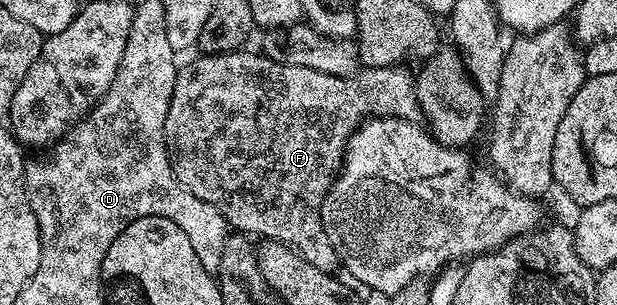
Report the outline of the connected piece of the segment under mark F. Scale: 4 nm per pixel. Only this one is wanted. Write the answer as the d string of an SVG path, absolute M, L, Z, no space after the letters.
M249 51L220 52L217 56L201 54L198 55L198 60L193 60L190 64L182 63L178 67L175 90L171 94L171 102L167 106L167 122L165 123L165 146L169 149L170 160L173 161L173 172L177 175L177 181L191 194L195 194L195 198L218 208L230 229L244 234L254 232L257 238L278 240L280 244L285 244L288 248L294 249L304 260L311 262L311 266L332 273L333 267L336 269L339 261L337 255L333 252L327 234L321 228L321 203L329 193L329 187L333 184L335 174L341 171L345 156L345 145L349 143L349 137L357 130L359 123L364 118L412 117L414 115L412 112L418 111L414 77L412 75L409 77L404 72L406 69L401 66L362 67L356 76L332 76L331 74L323 74L319 70L307 70L307 66L280 64L271 58L267 58L264 54Z

